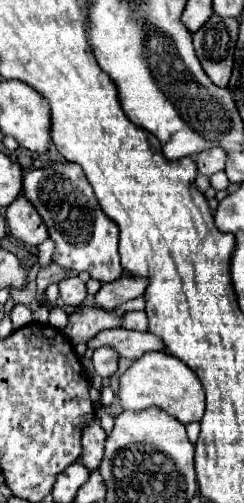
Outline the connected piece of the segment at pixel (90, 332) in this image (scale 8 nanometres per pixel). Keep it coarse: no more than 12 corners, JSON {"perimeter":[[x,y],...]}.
{"perimeter":[[78,308],[64,334],[76,346],[120,328],[114,310]]}

